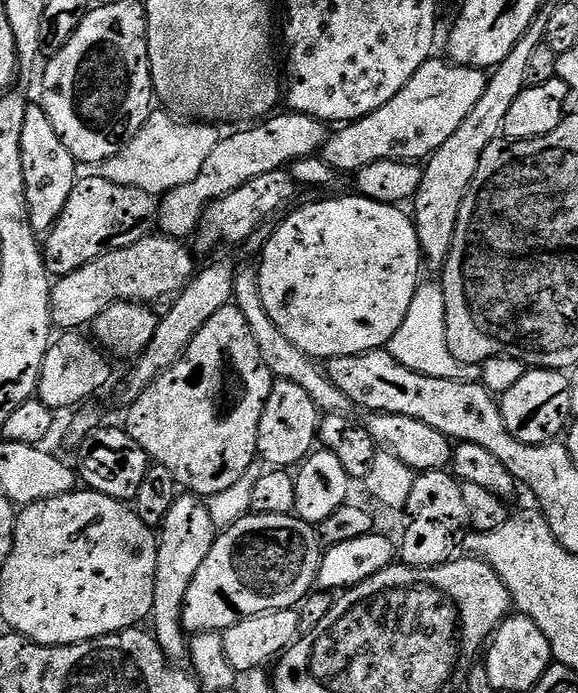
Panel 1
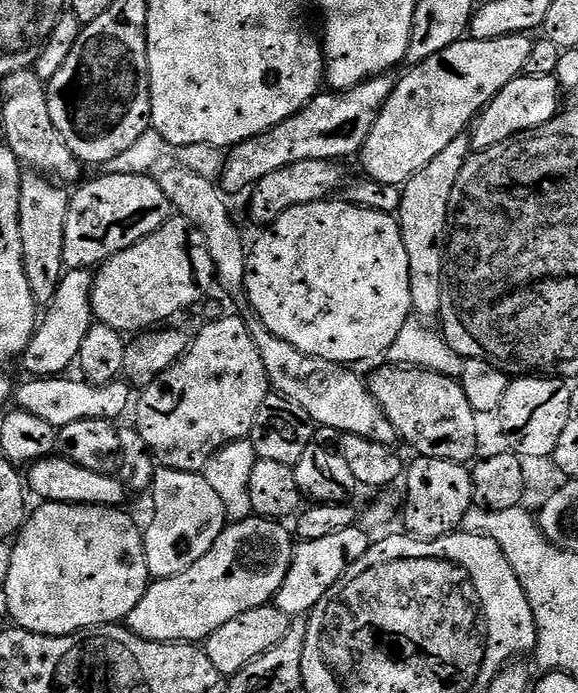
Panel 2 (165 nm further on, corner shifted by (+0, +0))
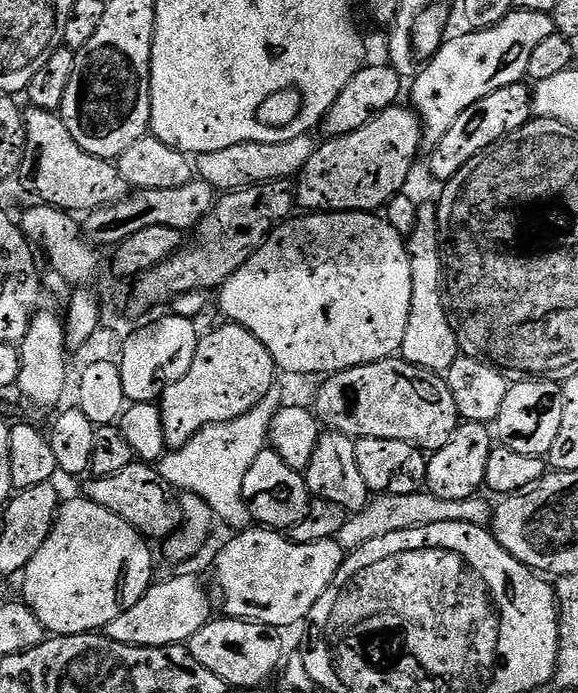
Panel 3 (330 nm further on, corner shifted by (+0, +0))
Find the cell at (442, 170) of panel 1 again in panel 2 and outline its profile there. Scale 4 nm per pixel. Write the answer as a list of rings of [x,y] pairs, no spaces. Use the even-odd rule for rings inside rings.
[[[465,134],[454,138],[449,142],[414,178],[410,178],[402,186],[404,197],[400,203],[398,219],[402,242],[406,242],[406,258],[410,258],[410,298],[412,299],[412,311],[417,317],[439,317],[442,310],[442,282],[444,281],[444,262],[446,259],[446,245],[450,235],[450,194],[454,194],[454,182],[458,182],[458,174],[462,174],[462,166],[466,166],[468,157],[471,156],[472,138]]]

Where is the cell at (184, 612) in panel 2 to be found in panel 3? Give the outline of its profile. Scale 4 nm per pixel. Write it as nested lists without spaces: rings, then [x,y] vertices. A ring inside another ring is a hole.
[[[172,576],[161,584],[160,581],[153,583],[137,604],[118,614],[118,618],[108,624],[106,635],[114,642],[133,644],[139,648],[184,644],[198,634],[198,630],[202,630],[202,626],[213,616],[212,600],[198,577]]]

